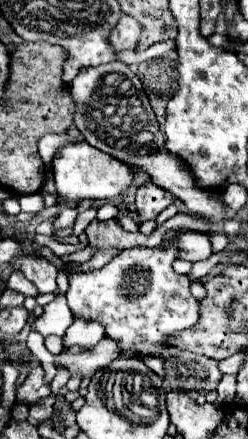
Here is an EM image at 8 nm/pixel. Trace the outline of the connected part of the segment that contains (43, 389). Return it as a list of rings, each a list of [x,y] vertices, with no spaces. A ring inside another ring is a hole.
[[[38,368],[38,370],[32,370],[28,374],[28,378],[24,380],[24,384],[18,388],[16,402],[30,408],[32,404],[36,404],[38,400],[42,400],[48,394],[50,394],[50,386],[44,382],[44,370]]]

